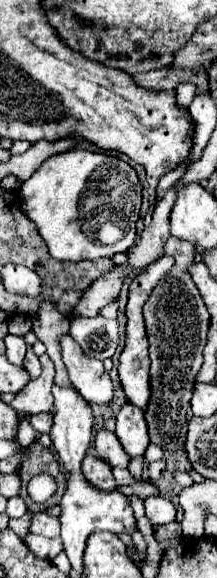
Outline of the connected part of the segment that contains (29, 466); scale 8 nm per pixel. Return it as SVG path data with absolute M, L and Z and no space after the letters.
M35 442L33 446L27 448L27 456L25 456L25 460L21 462L21 468L19 468L19 476L21 476L21 494L19 494L19 496L25 500L29 512L47 510L49 506L53 506L53 504L57 504L57 502L61 500L61 480L57 480L57 484L59 484L57 494L55 494L49 502L45 502L45 504L35 504L35 502L29 498L29 494L27 494L27 482L29 482L33 476L37 476L37 474L41 474L41 472L49 472L51 476L55 476L55 464L59 464L57 456L51 454L47 448L43 448L39 442Z

